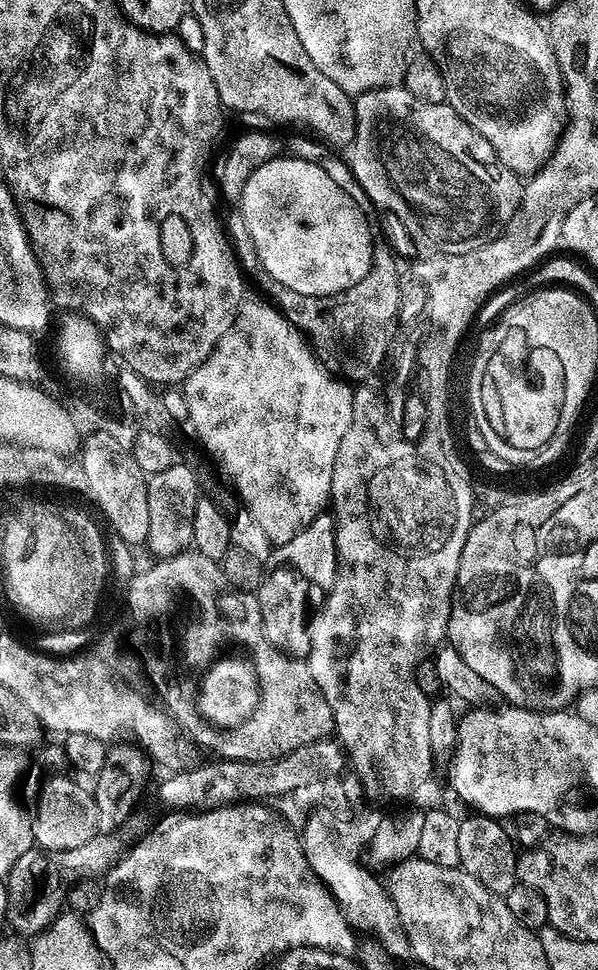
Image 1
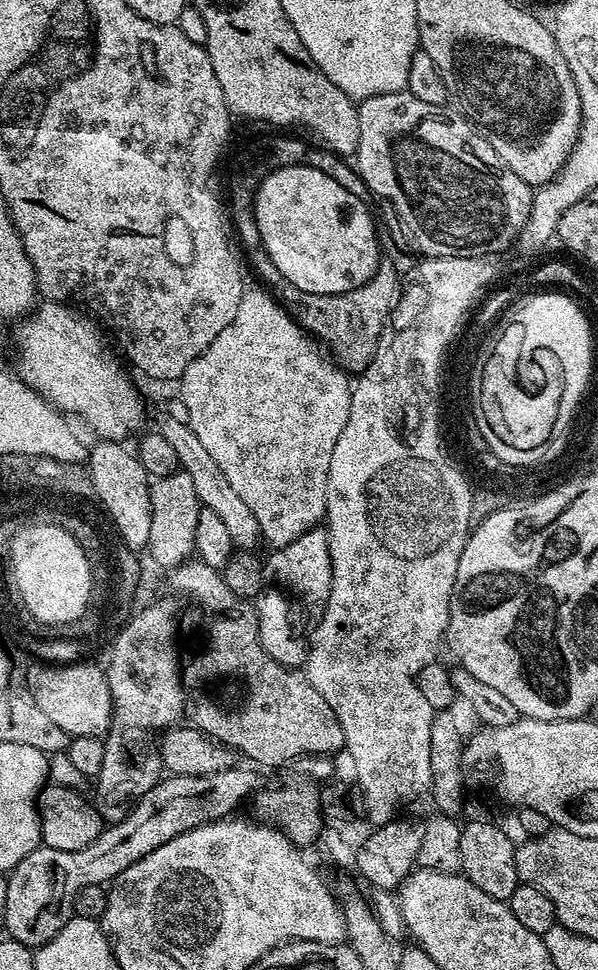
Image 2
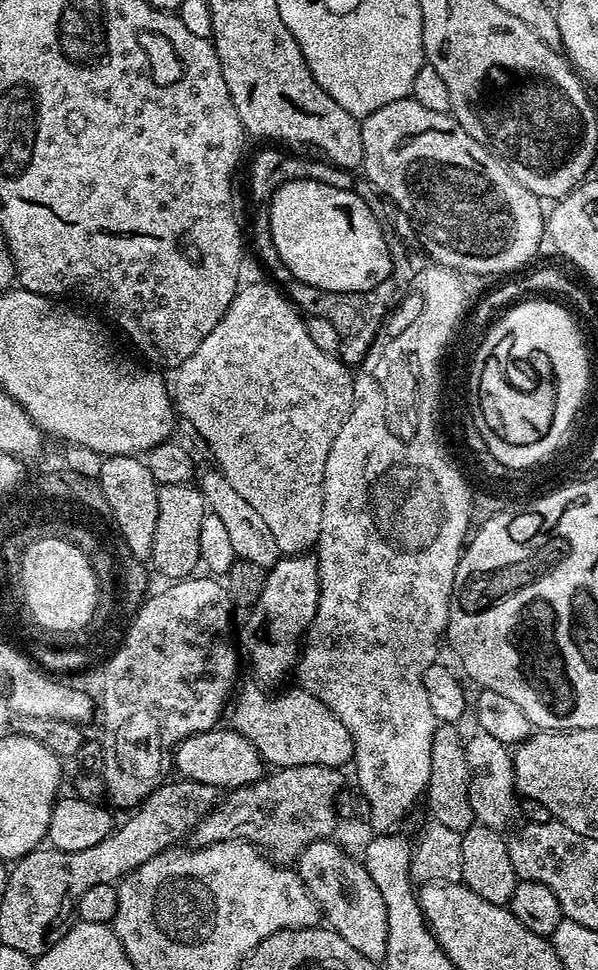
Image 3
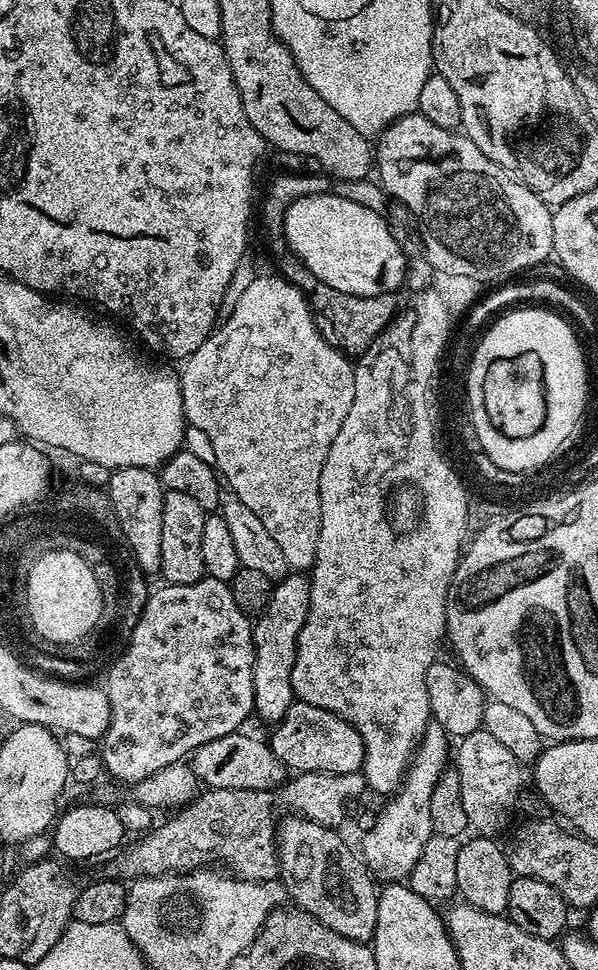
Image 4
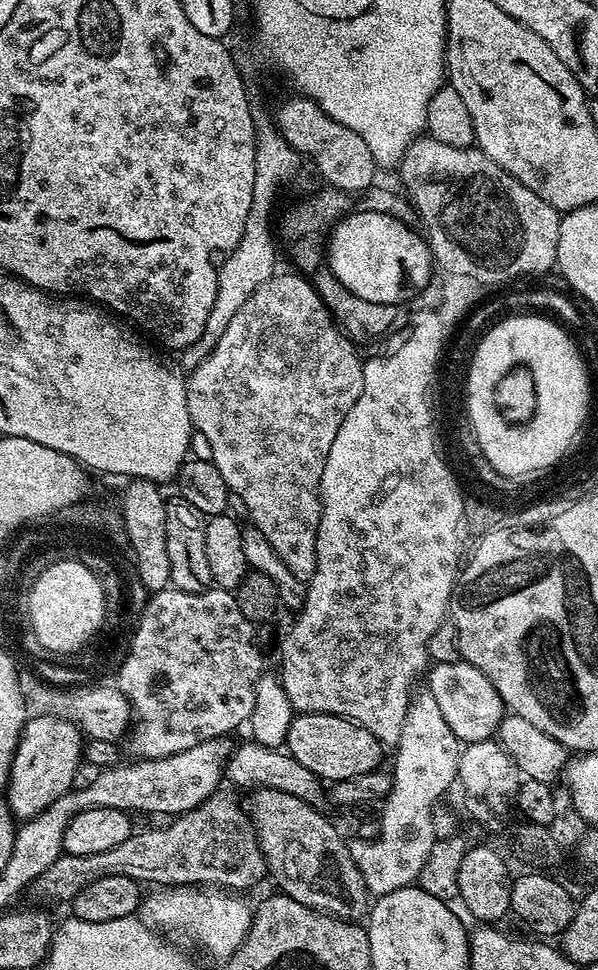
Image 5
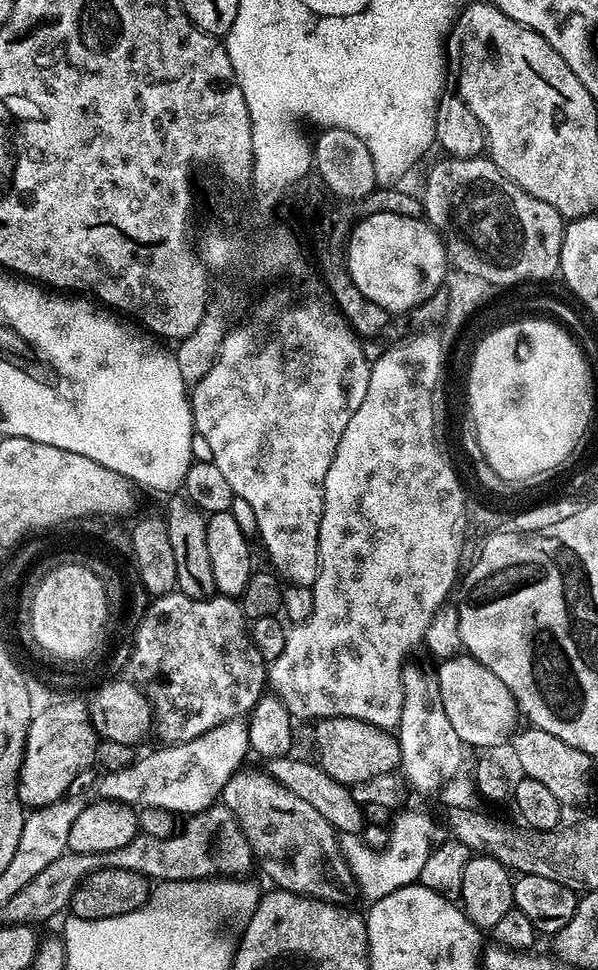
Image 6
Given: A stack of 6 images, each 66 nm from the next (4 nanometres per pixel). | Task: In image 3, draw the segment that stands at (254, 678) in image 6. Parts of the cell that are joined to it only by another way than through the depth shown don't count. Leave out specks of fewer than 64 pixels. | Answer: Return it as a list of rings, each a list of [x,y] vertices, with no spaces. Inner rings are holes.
[[[196,574],[191,578],[185,578],[169,583],[168,588],[161,592],[153,591],[144,600],[137,610],[136,616],[132,620],[124,639],[115,648],[110,656],[103,661],[104,669],[100,672],[100,700],[98,696],[98,712],[104,715],[104,736],[102,743],[104,746],[104,771],[102,773],[105,780],[105,790],[107,792],[107,803],[113,809],[128,808],[132,810],[139,805],[141,800],[145,800],[153,790],[165,779],[164,771],[171,769],[174,764],[174,753],[179,744],[186,738],[194,734],[209,732],[211,728],[217,727],[221,723],[220,715],[224,712],[224,707],[233,699],[232,687],[236,684],[236,652],[232,649],[232,612],[234,605],[232,599],[228,597],[228,589],[219,579],[208,574]]]

